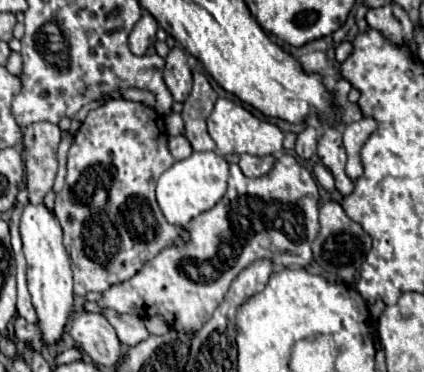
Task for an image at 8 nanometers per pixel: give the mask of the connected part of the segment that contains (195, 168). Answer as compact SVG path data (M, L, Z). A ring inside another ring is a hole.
M192 152L186 160L176 162L170 166L156 184L156 200L160 204L162 214L170 224L186 226L198 214L216 206L216 202L226 192L228 180L228 162L216 152Z

